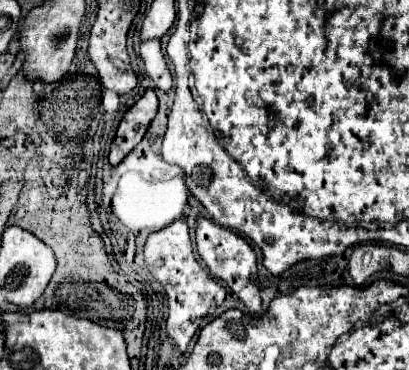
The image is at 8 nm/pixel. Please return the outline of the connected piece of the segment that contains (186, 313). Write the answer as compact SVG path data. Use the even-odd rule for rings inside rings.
M175 220L173 224L149 234L145 244L145 264L153 274L153 278L163 284L169 298L167 334L177 342L177 348L185 352L191 338L205 322L207 314L223 304L225 288L195 260L189 226L183 220Z

